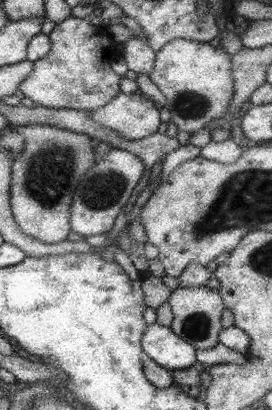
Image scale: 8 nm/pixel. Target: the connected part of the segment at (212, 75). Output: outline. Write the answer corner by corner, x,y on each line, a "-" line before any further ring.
173,39
160,48
155,55
153,68
148,77
157,86
161,94
165,96
165,107
176,130
193,133
211,120
217,120
227,112
229,98
233,94
233,81
231,78
231,58
226,50
219,44
212,46
208,42
197,42
195,40

